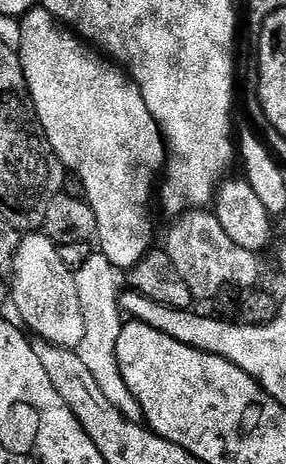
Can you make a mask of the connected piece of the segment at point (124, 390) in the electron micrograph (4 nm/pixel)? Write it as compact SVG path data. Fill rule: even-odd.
M99 251L90 253L87 263L74 272L75 287L79 289L79 298L82 307L80 316L89 313L89 337L80 334L79 354L86 364L87 371L94 376L94 382L99 383L99 391L107 395L107 399L118 409L128 421L142 420L141 405L131 395L127 383L121 374L121 368L116 357L116 343L120 340L123 324L123 305L121 297L122 274Z

